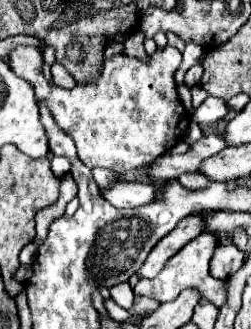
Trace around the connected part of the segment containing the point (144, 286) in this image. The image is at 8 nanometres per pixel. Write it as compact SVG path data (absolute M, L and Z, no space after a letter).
M200 233L196 239L192 239L188 245L184 245L174 257L170 257L168 263L164 265L164 269L154 279L140 279L132 291L136 295L156 299L158 303L166 303L166 301L174 301L182 289L194 287L204 295L204 299L208 299L216 307L224 305L224 301L226 301L226 281L214 279L208 273L208 263L210 263L210 257L212 257L216 247L218 247L218 243L216 243L214 235Z

